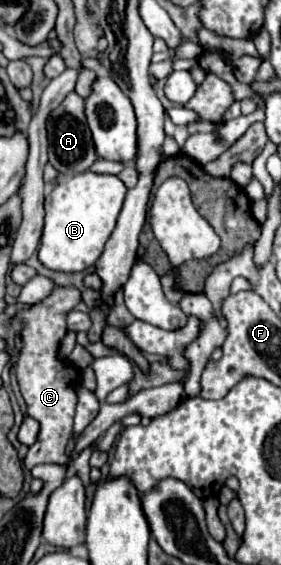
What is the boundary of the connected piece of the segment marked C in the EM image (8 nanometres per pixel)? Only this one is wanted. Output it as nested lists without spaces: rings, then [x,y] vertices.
[[[54,286],[50,296],[42,302],[32,304],[16,314],[22,320],[22,348],[16,362],[16,378],[20,392],[28,406],[28,416],[40,422],[38,440],[30,446],[24,468],[32,470],[36,464],[60,464],[68,466],[70,456],[66,454],[66,444],[72,436],[72,418],[76,410],[76,386],[80,384],[82,372],[76,366],[60,358],[60,342],[66,336],[66,314],[80,302],[80,290],[74,286]]]

